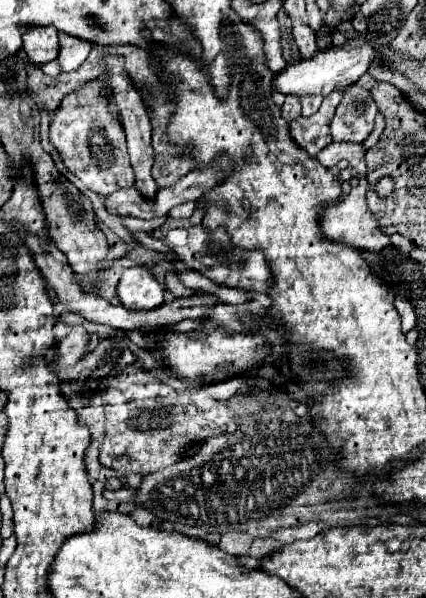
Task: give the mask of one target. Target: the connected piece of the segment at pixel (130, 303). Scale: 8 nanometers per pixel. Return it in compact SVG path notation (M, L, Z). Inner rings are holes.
M129 267L117 285L119 301L127 309L155 309L165 303L165 287L145 267Z

